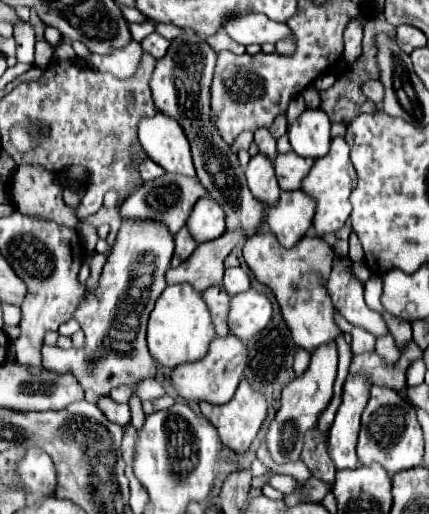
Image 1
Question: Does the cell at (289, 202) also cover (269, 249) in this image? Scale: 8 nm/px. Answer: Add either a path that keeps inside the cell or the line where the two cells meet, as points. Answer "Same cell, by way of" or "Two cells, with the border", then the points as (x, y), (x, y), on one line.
Two cells, with the border (268, 229), (274, 233), (278, 243), (286, 249), (291, 249), (302, 237), (306, 236)

